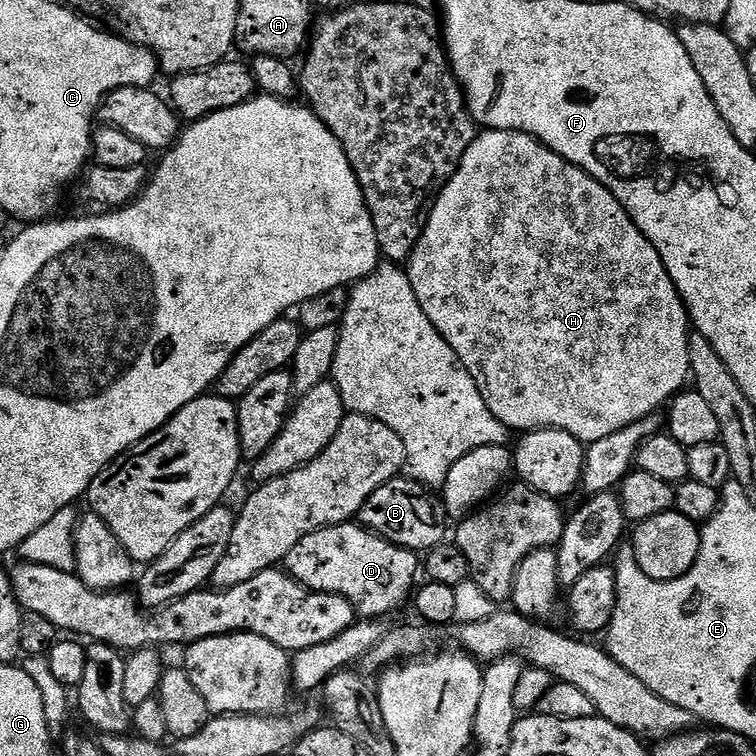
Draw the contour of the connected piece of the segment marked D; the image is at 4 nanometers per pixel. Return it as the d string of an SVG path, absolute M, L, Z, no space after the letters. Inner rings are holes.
M356 522L335 524L306 534L302 542L290 550L286 561L288 575L303 588L346 598L360 618L388 618L407 600L409 603L418 584L416 568L418 572L417 553L383 540Z

